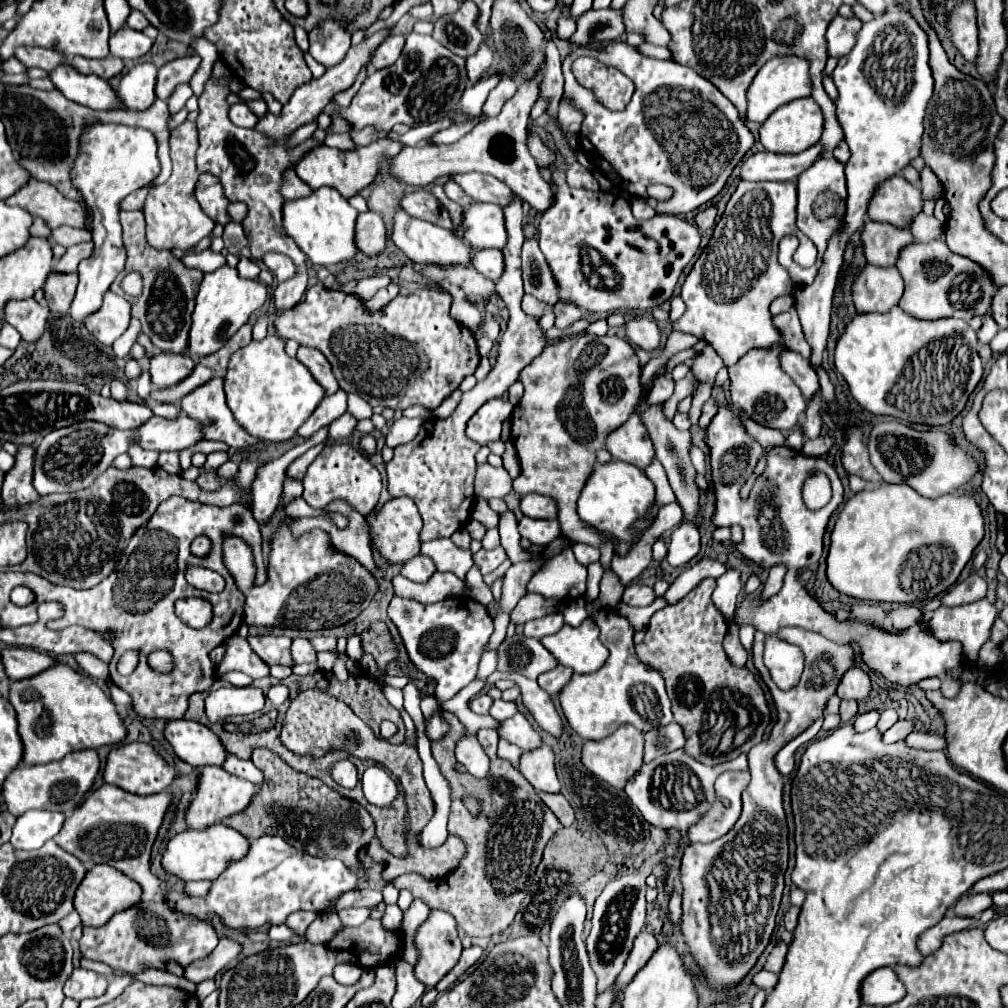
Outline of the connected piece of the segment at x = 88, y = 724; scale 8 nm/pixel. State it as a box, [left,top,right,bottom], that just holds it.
[8,664,126,766]

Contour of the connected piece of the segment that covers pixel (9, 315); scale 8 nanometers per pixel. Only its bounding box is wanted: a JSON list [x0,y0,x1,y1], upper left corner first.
[4,298,48,342]

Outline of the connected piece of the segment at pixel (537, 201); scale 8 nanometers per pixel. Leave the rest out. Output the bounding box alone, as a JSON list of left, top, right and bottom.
[392,70,552,212]

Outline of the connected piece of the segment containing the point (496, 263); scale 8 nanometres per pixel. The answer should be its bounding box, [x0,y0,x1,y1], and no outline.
[470,250,504,280]

